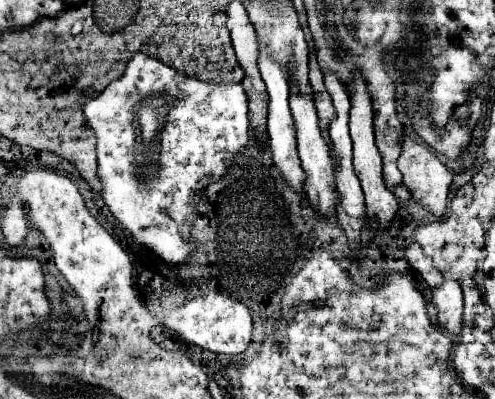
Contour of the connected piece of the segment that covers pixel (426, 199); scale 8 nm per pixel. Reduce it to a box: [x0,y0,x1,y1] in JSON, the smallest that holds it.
[398,137,452,217]

